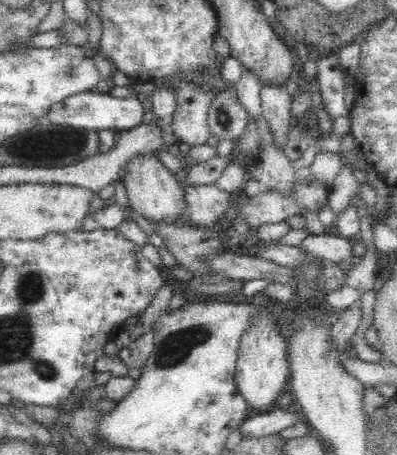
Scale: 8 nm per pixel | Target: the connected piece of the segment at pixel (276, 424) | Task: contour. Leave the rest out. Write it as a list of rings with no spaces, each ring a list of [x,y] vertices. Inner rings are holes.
[[[280,406],[269,413],[249,415],[237,427],[241,439],[265,437],[277,434],[281,429],[296,424],[299,417],[295,413],[295,408],[290,409],[290,413],[283,411]]]

